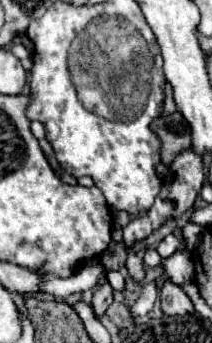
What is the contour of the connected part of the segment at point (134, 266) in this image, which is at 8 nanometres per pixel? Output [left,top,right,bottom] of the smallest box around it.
[127,243,145,283]

